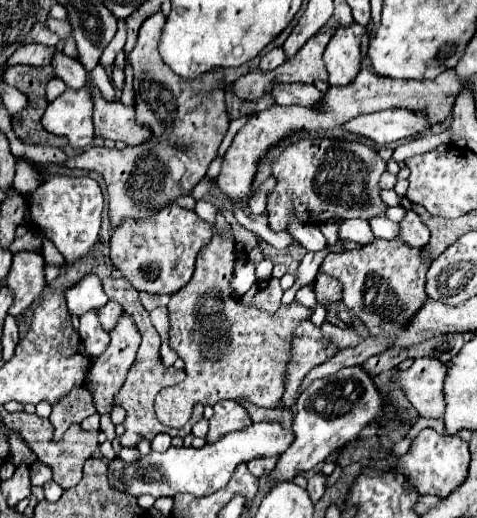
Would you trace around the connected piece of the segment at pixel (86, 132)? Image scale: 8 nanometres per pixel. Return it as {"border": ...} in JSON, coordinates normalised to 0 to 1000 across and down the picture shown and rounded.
{"border":[[[191,164],[140,172],[119,187],[86,230],[103,257],[136,261],[153,284],[187,284],[195,272],[195,176]]]}

